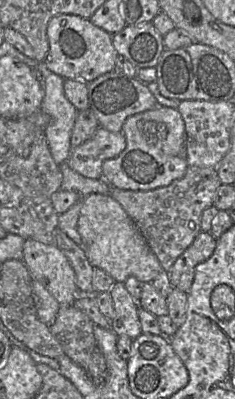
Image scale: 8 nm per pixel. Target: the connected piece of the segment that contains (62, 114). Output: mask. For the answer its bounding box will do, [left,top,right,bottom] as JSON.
[38,62,78,164]

